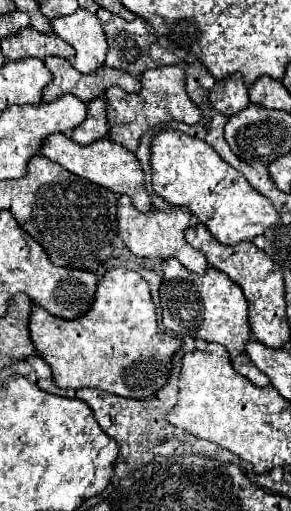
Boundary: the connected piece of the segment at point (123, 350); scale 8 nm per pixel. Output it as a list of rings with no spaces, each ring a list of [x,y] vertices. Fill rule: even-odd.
[[[125,267],[109,269],[97,283],[95,301],[91,309],[77,319],[61,319],[33,305],[29,315],[29,337],[43,357],[59,387],[99,387],[121,397],[141,399],[153,395],[167,383],[171,371],[171,357],[195,349],[191,337],[175,339],[163,333],[155,321],[155,307],[151,301],[147,281]]]

